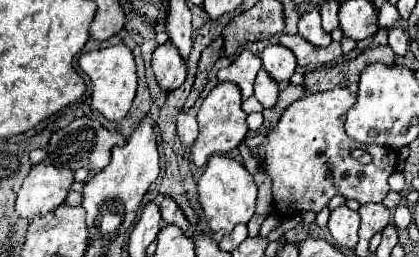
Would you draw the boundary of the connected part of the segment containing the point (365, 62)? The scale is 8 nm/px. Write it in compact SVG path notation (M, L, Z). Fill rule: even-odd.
M378 46L378 48L372 48L372 50L364 50L354 60L346 60L346 62L340 62L340 64L334 64L334 66L322 66L322 68L310 70L306 74L306 80L304 80L306 92L314 94L314 92L332 90L336 86L354 88L360 80L362 70L366 70L370 64L382 62L386 66L392 66L394 58L396 58L396 54L392 52L390 46Z

